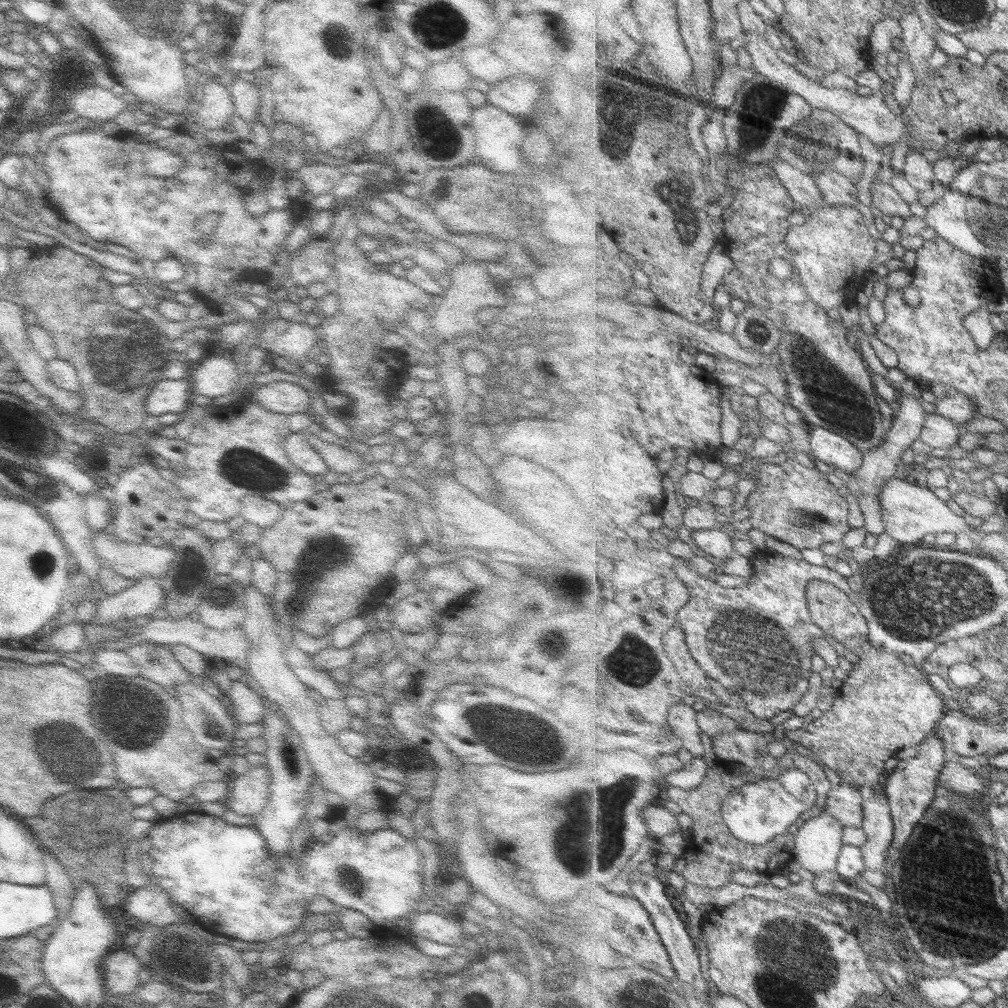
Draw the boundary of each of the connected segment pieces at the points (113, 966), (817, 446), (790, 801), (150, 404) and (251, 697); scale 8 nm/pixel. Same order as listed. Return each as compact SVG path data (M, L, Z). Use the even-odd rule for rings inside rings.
M127 948L112 952L104 958L104 977L108 995L135 995L140 984L142 961Z
M811 427L810 441L812 441L812 452L823 467L840 468L843 472L854 474L855 471L864 466L865 454L854 442L850 442L847 437L840 433L832 432L824 427Z
M789 769L787 772L768 775L754 783L736 789L723 804L723 815L732 835L753 845L766 845L788 834L802 815L816 806L819 794L806 772Z
M180 378L180 380L160 380L155 388L152 388L150 396L146 398L146 409L152 416L162 416L162 414L180 413L186 410L191 403L193 384L190 378Z
M234 681L227 697L233 703L234 709L231 713L237 721L237 725L262 722L265 715L262 696L256 694L247 682Z

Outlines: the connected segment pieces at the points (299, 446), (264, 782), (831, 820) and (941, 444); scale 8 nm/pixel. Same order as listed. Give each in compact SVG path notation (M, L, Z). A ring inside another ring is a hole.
M303 432L292 433L288 436L285 449L290 462L294 466L297 466L315 478L323 479L323 475L329 471L326 461L312 444L306 440Z
M266 765L253 767L238 777L230 777L231 792L224 801L228 809L239 815L254 816L268 804L271 795L271 771Z
M824 809L798 832L795 861L814 875L838 870L845 832L843 822Z
M930 413L926 416L920 439L934 448L951 448L958 444L960 435L964 432L965 429L960 423L938 413Z

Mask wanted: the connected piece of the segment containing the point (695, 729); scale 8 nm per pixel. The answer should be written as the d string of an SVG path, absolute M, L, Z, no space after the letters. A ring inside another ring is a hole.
M684 703L674 704L669 713L669 724L672 732L684 739L686 749L694 757L704 757L706 748L702 744L702 728L696 708Z

